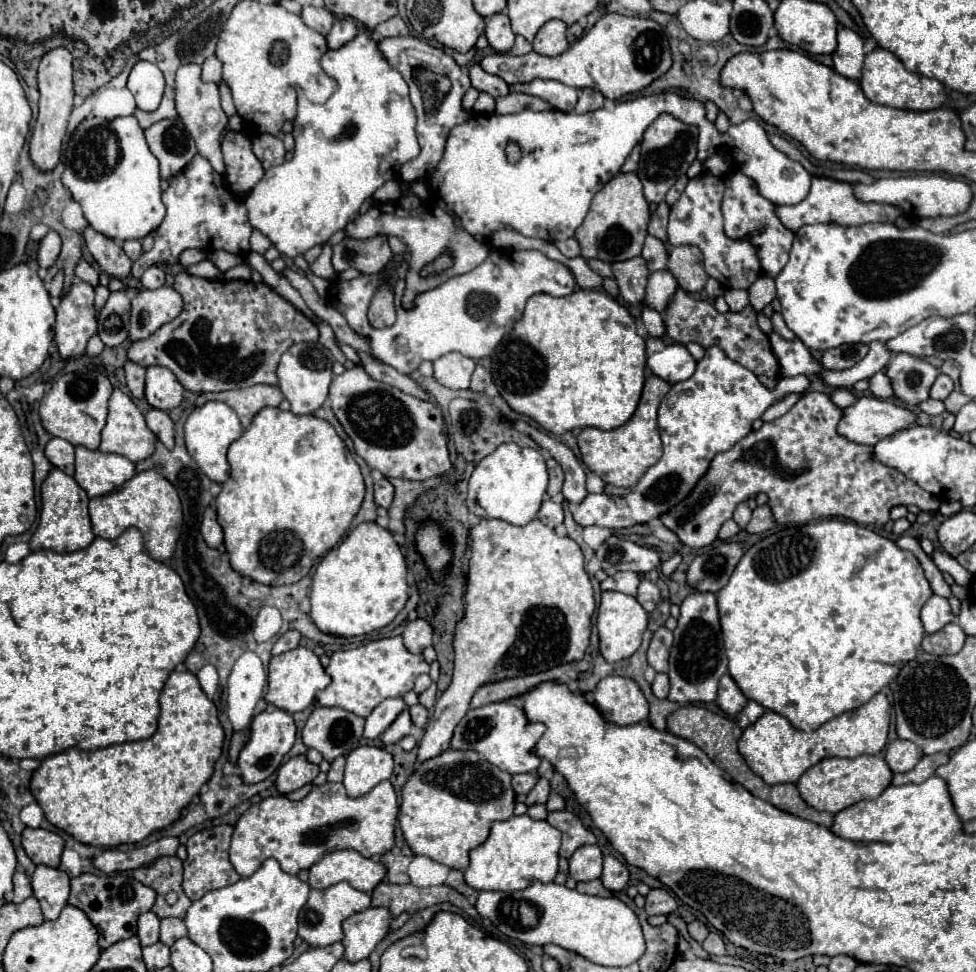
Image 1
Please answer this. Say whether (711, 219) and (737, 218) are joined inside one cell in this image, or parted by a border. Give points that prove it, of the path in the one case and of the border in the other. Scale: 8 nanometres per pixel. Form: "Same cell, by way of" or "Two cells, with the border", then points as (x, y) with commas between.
Two cells, with the border (723, 178), (725, 191), (722, 201), (722, 215), (724, 218), (725, 234), (735, 240), (751, 239), (751, 242), (758, 248), (762, 273)

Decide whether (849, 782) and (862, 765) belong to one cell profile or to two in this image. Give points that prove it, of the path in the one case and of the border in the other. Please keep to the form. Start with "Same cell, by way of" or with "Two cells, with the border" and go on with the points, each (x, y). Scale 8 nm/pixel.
Same cell, by way of (855, 774)

